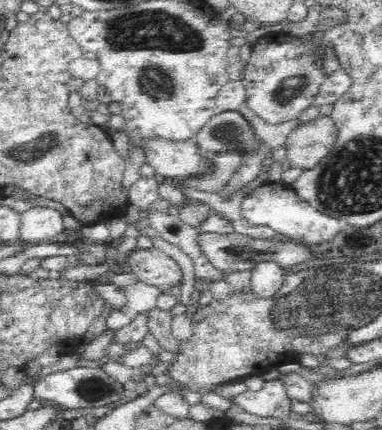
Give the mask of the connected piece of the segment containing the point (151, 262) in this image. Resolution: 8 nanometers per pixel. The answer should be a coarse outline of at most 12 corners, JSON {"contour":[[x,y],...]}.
{"contour":[[156,247],[132,250],[124,269],[165,294],[183,269]]}

